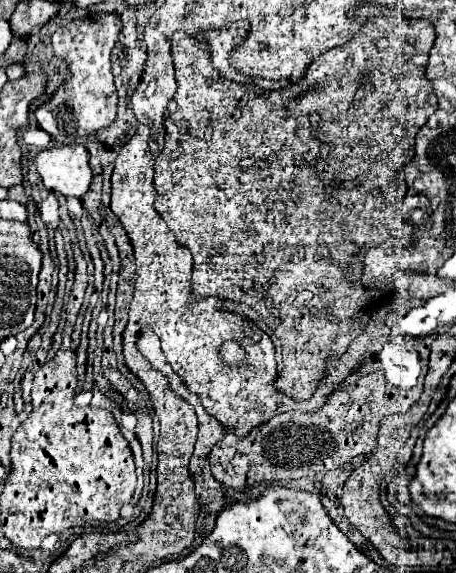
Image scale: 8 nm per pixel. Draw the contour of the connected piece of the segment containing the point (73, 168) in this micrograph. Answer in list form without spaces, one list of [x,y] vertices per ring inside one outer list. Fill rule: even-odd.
[[[61,145],[55,149],[45,149],[37,155],[35,165],[45,189],[61,193],[63,197],[81,199],[93,179],[89,153],[83,145]]]

